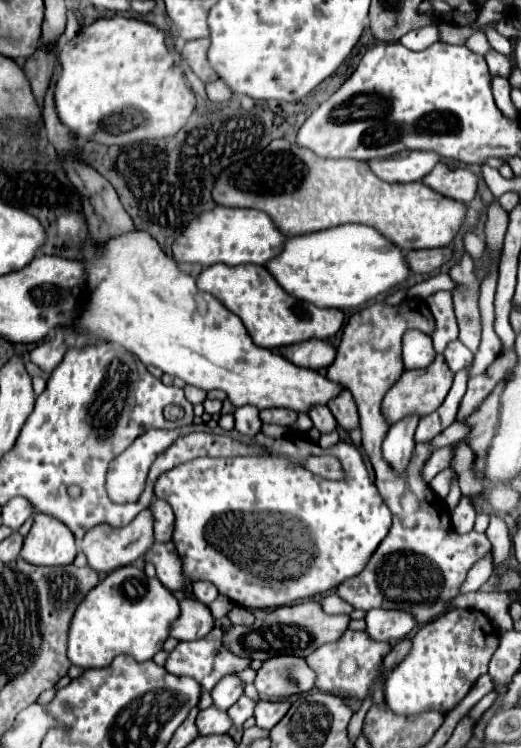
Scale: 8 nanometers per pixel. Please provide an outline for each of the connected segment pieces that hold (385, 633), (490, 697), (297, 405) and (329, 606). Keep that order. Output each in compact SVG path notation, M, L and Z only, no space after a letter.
M372 609L366 613L366 633L374 641L396 643L410 635L414 629L414 619L406 611L386 611Z
M492 691L492 693L488 693L484 699L480 699L480 703L476 703L472 709L470 709L470 713L466 715L468 719L472 719L472 721L478 721L480 719L480 715L494 703L494 699L496 699L496 693Z
M134 231L110 239L102 249L94 249L90 243L84 247L84 267L88 271L90 301L86 311L78 319L78 331L88 337L100 337L106 341L120 343L146 365L154 365L164 373L176 375L188 385L204 391L222 389L234 407L254 405L258 409L286 407L294 411L308 411L314 403L328 403L342 391L340 385L328 381L314 369L296 367L288 359L270 349L254 345L244 323L210 293L198 291L194 277L182 273L172 257L168 257L156 239L144 231Z
M326 595L324 599L322 599L322 609L324 609L324 613L328 613L328 615L338 615L338 613L342 613L342 615L350 615L354 609L346 603L346 601L342 601L338 595Z

